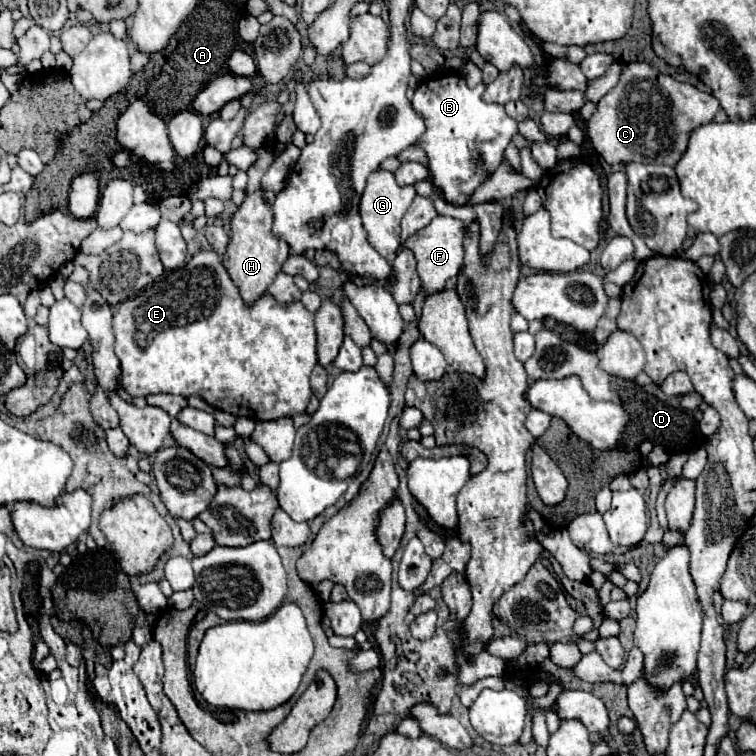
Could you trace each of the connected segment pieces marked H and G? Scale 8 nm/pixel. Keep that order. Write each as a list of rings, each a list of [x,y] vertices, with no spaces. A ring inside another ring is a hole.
[[[260,146],[256,150],[256,154],[258,154],[256,162],[248,170],[246,198],[240,204],[238,212],[232,216],[230,244],[228,244],[226,254],[222,256],[222,262],[228,268],[228,274],[234,280],[234,284],[240,288],[240,294],[242,294],[246,304],[258,300],[266,292],[266,288],[270,286],[274,276],[280,272],[280,266],[284,264],[284,260],[290,256],[290,246],[286,246],[286,242],[282,242],[282,238],[274,238],[274,234],[272,234],[274,212],[264,198],[264,188],[260,182],[264,172],[270,168],[270,164],[276,158],[276,148],[274,146],[268,146],[268,148]]]
[[[376,170],[374,174],[370,174],[370,178],[366,182],[366,190],[364,190],[362,200],[360,200],[360,218],[362,218],[364,230],[368,232],[368,242],[388,262],[394,262],[396,252],[402,244],[402,240],[400,240],[400,220],[402,220],[404,212],[408,210],[408,206],[412,204],[414,196],[416,196],[414,186],[398,186],[396,180],[394,180],[394,174],[386,172],[386,170]]]

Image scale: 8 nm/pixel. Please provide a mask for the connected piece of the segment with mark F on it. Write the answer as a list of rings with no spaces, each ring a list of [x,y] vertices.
[[[436,216],[426,228],[418,230],[418,234],[412,234],[404,242],[404,246],[412,250],[416,258],[416,272],[420,276],[424,294],[434,294],[434,292],[444,290],[446,282],[458,274],[462,266],[462,256],[464,256],[464,248],[462,248],[464,230],[466,226],[460,220],[448,218],[448,216]]]

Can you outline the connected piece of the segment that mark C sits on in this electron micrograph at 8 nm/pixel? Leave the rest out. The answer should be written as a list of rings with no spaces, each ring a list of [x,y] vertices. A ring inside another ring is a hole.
[[[634,62],[624,66],[620,82],[598,102],[598,110],[588,120],[588,136],[608,164],[634,160],[676,166],[686,150],[688,132],[708,124],[718,108],[720,104],[712,94],[660,74],[646,62]]]

